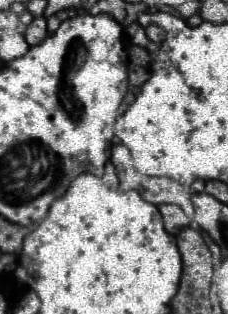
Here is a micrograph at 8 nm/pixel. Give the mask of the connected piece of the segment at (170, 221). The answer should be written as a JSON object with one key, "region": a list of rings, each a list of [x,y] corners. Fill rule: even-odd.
{"region":[[[158,205],[158,211],[162,213],[166,231],[170,235],[176,235],[182,227],[190,225],[190,219],[184,215],[184,211],[178,205]]]}

